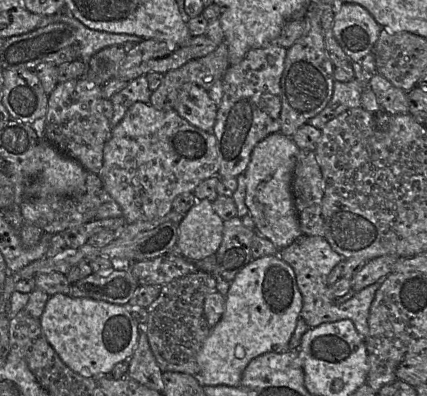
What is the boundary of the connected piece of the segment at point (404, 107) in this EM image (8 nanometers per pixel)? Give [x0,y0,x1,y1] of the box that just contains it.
[367,73,409,116]

